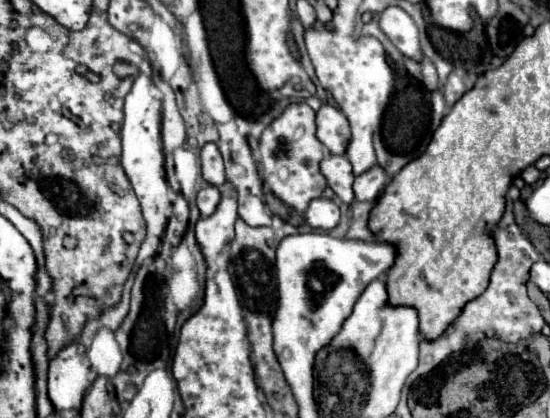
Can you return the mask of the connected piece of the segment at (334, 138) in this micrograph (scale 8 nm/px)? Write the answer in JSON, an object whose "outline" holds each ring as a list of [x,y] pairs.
{"outline":[[[328,103],[322,105],[322,109],[316,113],[316,137],[328,147],[332,155],[344,155],[350,139],[350,127],[348,119],[344,119],[344,113]]]}

